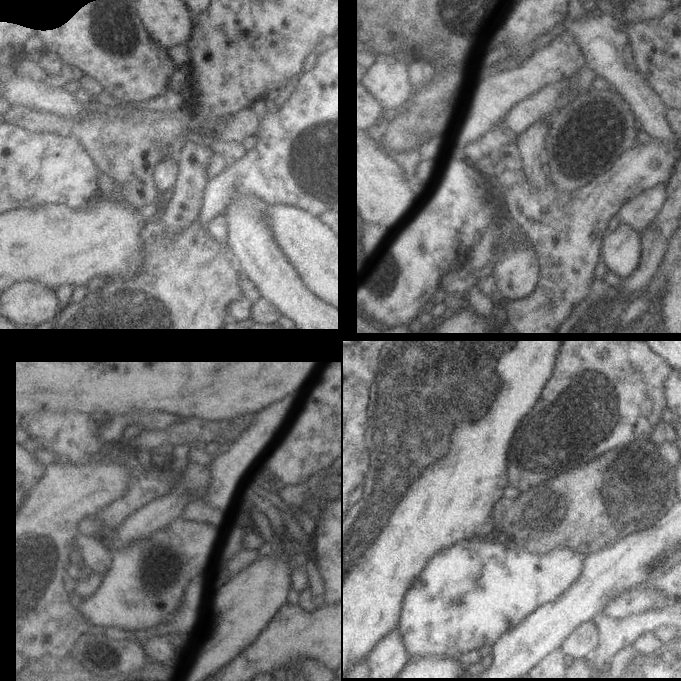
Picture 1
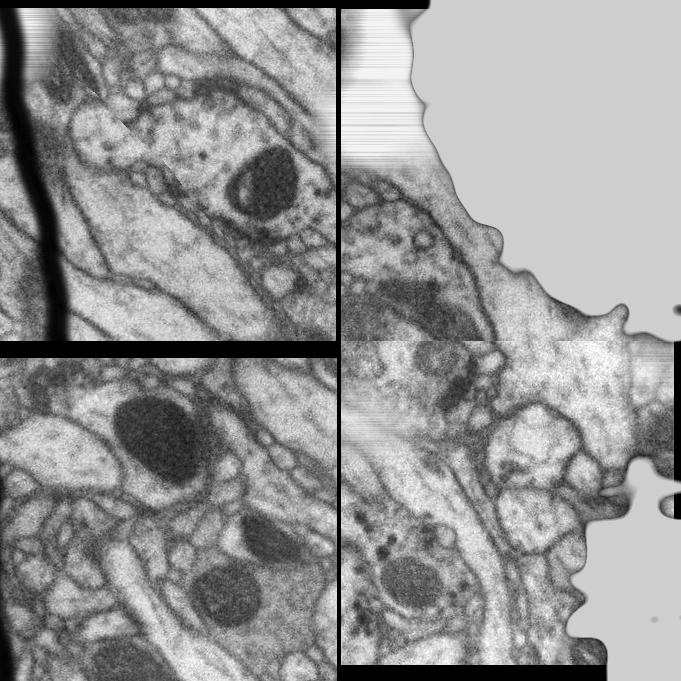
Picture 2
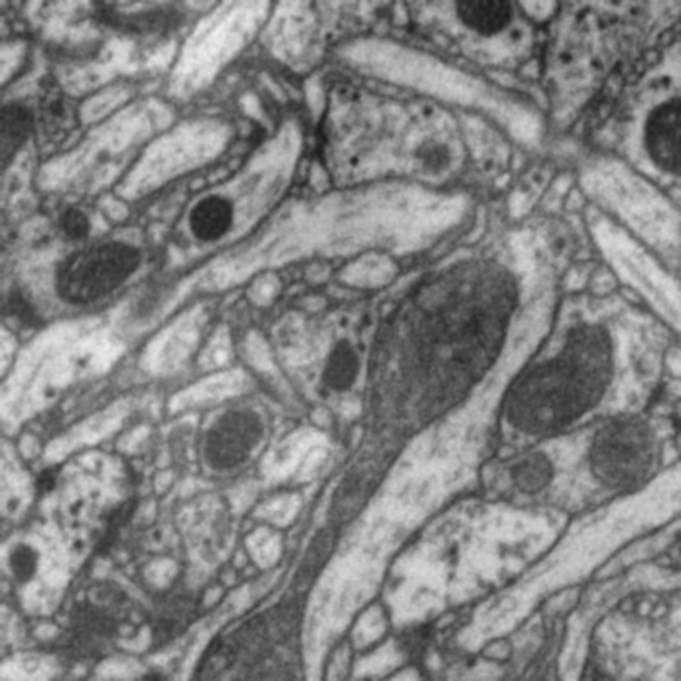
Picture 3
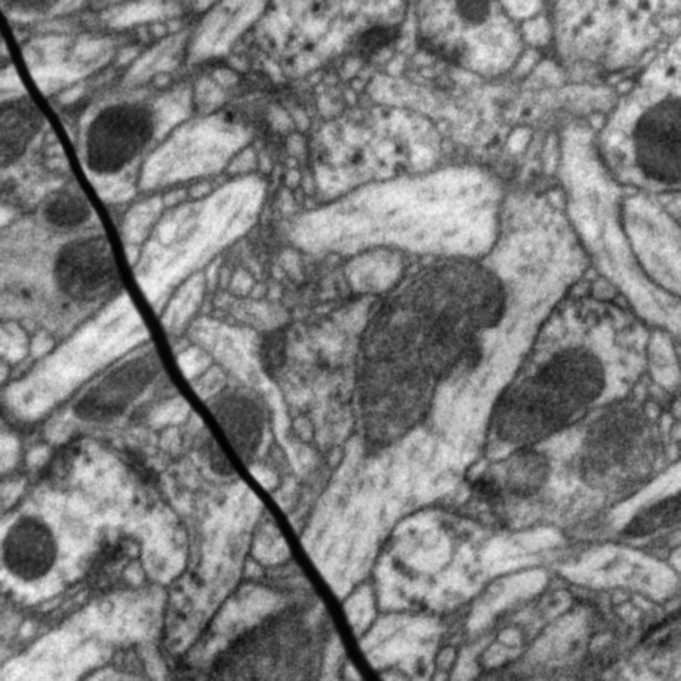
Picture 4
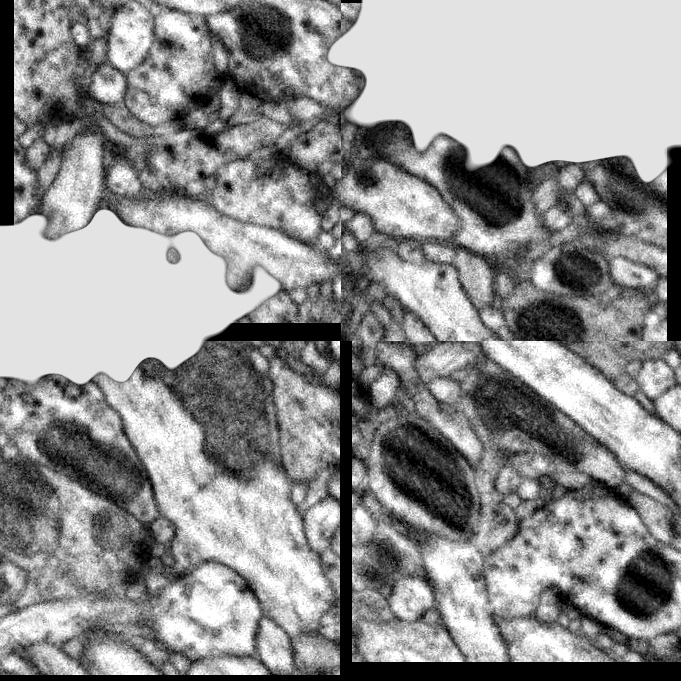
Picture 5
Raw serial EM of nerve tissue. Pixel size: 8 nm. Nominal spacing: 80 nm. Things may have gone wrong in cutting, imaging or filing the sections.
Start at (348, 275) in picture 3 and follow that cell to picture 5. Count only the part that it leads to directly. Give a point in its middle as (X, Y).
(271, 310)

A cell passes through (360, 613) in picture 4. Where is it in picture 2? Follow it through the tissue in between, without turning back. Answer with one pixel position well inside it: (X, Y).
(584, 474)

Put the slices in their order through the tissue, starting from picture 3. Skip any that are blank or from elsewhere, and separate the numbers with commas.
3, 1, 4, 5, 2

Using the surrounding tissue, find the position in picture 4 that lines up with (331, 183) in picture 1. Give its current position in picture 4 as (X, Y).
(675, 161)

